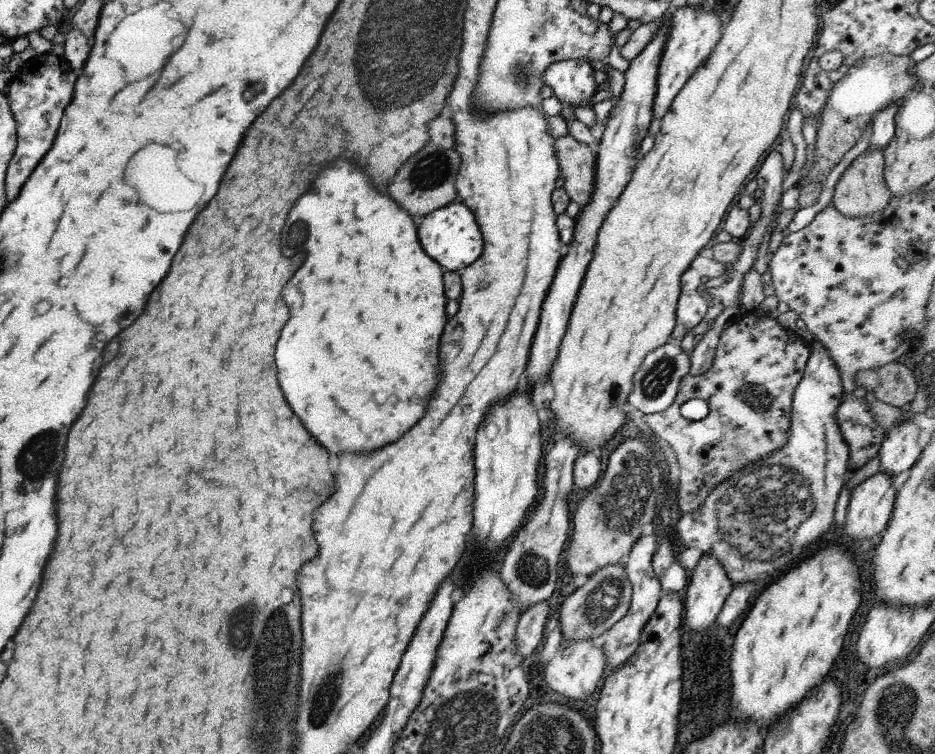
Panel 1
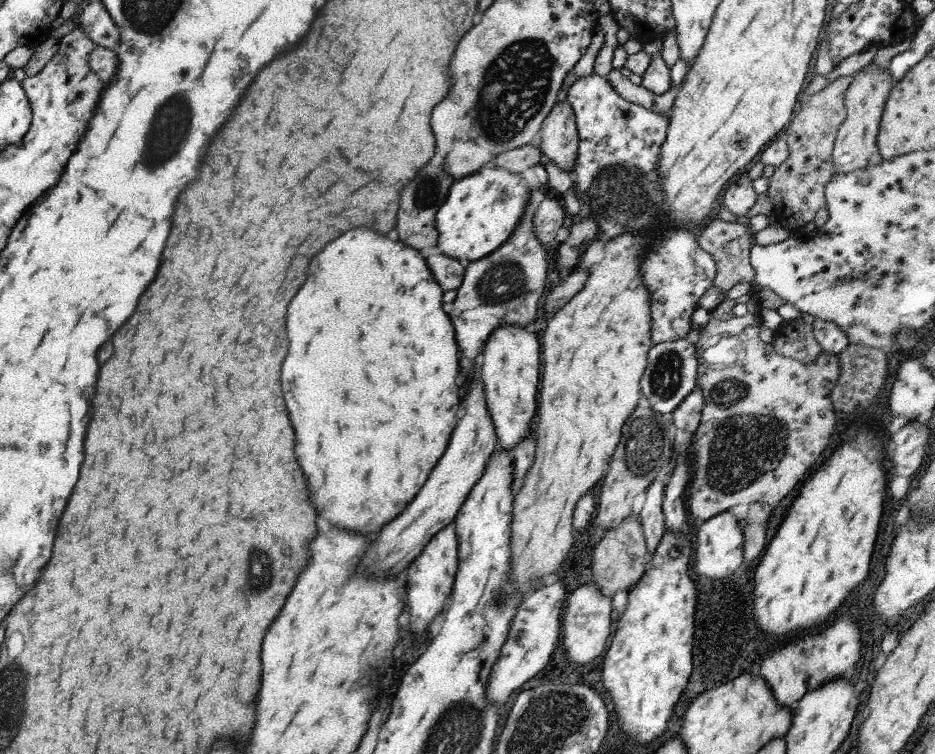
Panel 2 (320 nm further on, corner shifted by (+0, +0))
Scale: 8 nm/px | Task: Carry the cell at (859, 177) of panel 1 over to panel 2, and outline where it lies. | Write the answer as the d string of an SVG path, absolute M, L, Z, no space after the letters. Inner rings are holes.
M872 61L863 65L851 76L851 82L843 95L846 117L838 126L832 148L832 165L837 174L873 167L882 160L876 145L876 136L882 110L889 89L892 87L892 78L887 68L877 68Z

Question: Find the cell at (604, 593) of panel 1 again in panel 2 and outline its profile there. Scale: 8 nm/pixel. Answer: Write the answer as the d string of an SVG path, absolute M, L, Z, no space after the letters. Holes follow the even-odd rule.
M629 513L623 520L604 532L599 544L593 550L593 566L591 566L592 582L603 596L612 597L617 590L627 590L635 584L643 574L648 559L642 526L638 515Z

